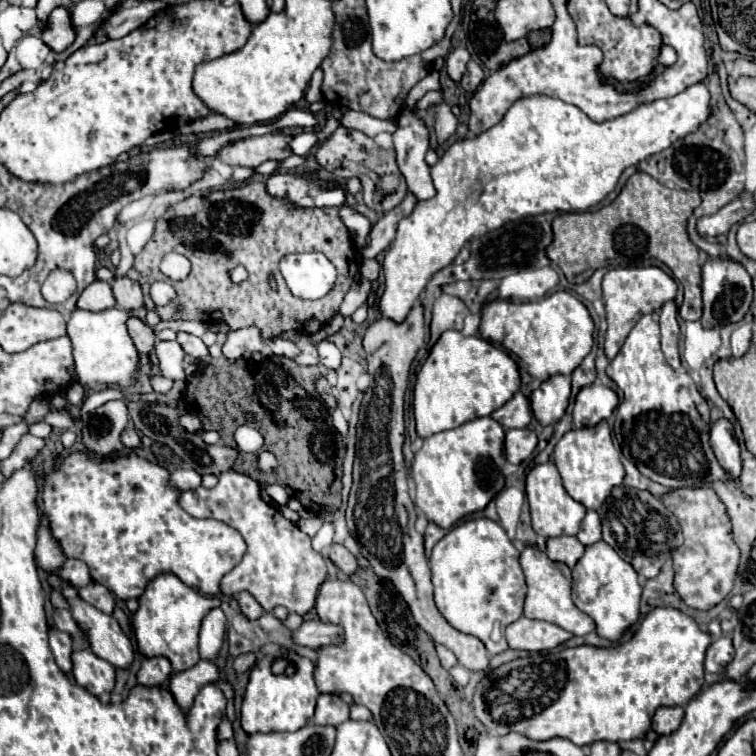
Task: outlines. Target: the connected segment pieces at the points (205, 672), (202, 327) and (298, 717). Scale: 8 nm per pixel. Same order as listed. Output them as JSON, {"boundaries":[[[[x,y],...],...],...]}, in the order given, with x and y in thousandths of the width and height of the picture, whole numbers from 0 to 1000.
{"boundaries":[[[[265,873],[253,885],[226,893],[225,914],[242,942],[247,943],[266,910],[286,901],[288,896],[290,886],[284,878]]],[[[212,425],[208,437],[213,438],[218,434],[229,435],[231,439],[243,438],[266,446],[276,434],[275,429],[262,425]]],[[[381,858],[352,861],[336,885],[320,927],[320,964],[331,970],[360,970],[360,967],[394,967],[413,948],[418,935],[421,911],[415,903],[415,877],[407,869]]]]}

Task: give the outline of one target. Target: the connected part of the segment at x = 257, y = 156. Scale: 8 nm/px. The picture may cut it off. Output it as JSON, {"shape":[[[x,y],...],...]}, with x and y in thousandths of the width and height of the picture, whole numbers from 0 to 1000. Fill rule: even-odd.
{"shape":[[[357,176],[344,181],[328,181],[310,187],[307,192],[296,192],[288,200],[288,213],[302,218],[320,218],[320,221],[341,221],[349,213],[373,213],[386,205],[384,187],[389,179],[378,176]]]}

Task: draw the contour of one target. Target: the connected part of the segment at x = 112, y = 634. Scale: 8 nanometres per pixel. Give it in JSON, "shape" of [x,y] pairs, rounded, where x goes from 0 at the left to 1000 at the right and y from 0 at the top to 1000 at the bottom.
{"shape":[[[85,776],[82,784],[93,795],[93,808],[101,824],[114,835],[119,858],[153,885],[169,885],[180,869],[180,861],[175,848],[161,837],[156,821],[148,813],[140,813],[108,795],[101,787],[101,779]]]}

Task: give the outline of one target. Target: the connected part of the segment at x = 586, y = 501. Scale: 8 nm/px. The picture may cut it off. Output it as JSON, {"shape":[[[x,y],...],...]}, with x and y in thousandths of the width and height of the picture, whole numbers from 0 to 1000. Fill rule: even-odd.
{"shape":[[[802,557],[791,560],[783,567],[757,567],[751,570],[735,589],[730,599],[730,610],[738,618],[746,647],[751,655],[770,665],[775,673],[791,673],[802,657],[807,657],[810,647],[823,642],[825,636],[825,615],[823,614],[819,594],[813,591],[807,578],[807,565]]]}

